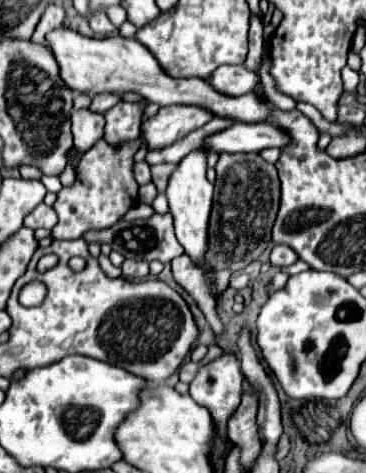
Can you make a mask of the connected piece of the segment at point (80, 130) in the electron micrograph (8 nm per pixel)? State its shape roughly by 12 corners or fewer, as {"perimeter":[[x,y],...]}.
{"perimeter":[[72,110],[74,146],[86,152],[104,136],[104,114]]}

